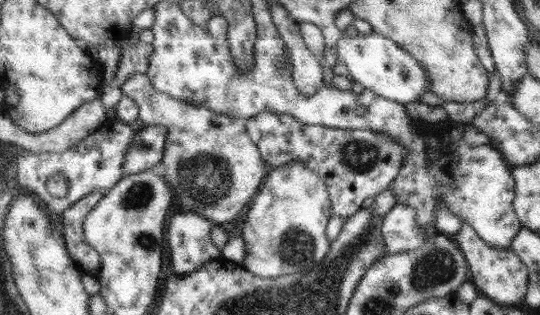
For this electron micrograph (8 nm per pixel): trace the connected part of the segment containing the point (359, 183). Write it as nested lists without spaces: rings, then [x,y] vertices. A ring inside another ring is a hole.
[[[257,114],[243,121],[243,125],[269,169],[301,162],[317,174],[327,188],[332,216],[337,218],[353,216],[362,208],[363,200],[375,198],[387,190],[397,177],[407,153],[387,134],[365,129],[305,125],[285,114]]]

